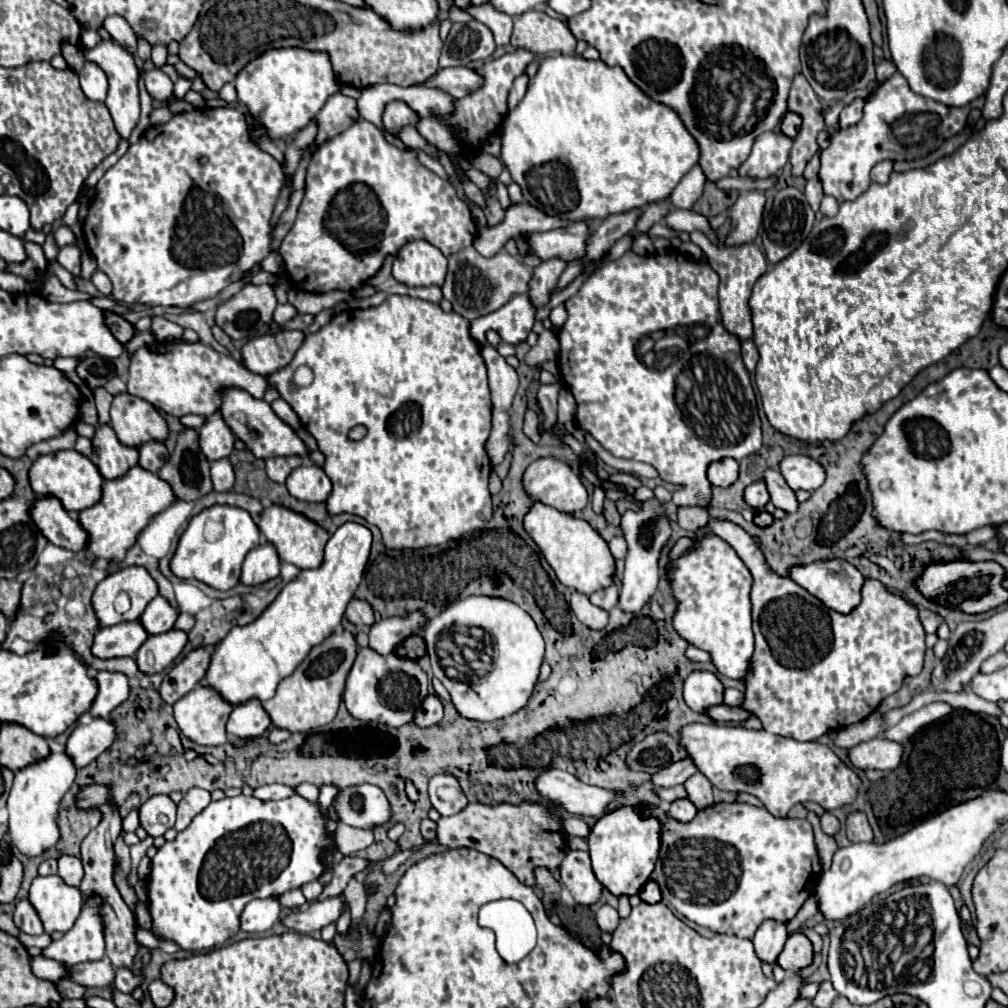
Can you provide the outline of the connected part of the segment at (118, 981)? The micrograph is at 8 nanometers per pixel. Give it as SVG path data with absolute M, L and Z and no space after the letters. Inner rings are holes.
M117 968L115 970L115 980L113 980L113 986L125 994L131 994L133 988L137 988L141 984L141 978L131 974L127 968Z

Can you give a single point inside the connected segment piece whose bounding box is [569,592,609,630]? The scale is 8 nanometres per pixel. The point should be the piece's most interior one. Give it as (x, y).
(595, 618)

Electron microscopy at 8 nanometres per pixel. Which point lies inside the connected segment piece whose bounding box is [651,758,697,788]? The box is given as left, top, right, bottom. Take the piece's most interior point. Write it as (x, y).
(677, 773)

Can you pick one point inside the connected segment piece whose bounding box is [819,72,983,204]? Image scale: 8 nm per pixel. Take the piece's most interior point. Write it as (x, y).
(897, 124)

